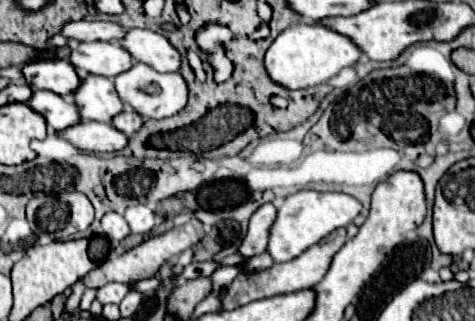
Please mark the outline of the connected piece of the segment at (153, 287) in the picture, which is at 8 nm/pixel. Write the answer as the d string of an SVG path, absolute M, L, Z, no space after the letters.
M151 278L137 283L131 284L131 289L135 290L146 297L152 297L155 291L162 285L161 281L157 278Z

